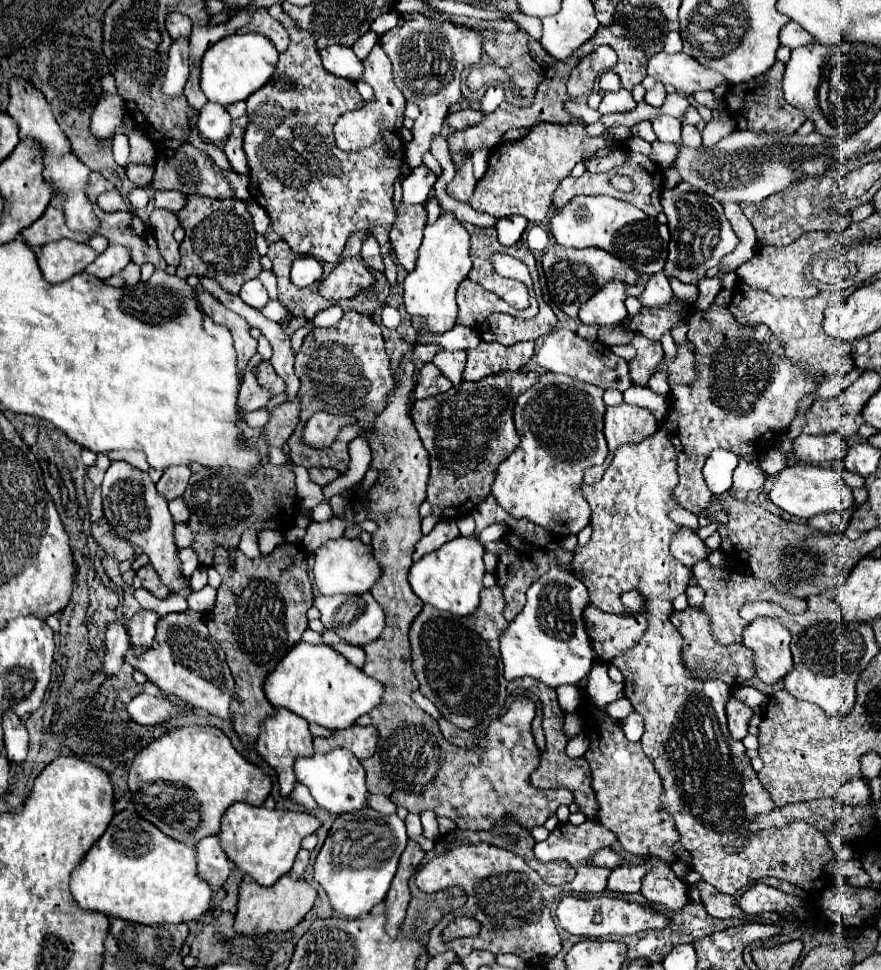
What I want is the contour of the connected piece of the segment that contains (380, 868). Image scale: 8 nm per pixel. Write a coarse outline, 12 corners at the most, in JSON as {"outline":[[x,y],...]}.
{"outline":[[373,808],[341,814],[313,880],[335,912],[385,900],[405,822]]}

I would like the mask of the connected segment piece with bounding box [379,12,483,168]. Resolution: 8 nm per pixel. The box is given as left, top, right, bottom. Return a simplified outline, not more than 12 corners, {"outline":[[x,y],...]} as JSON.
{"outline":[[405,14],[379,36],[393,80],[419,106],[415,168],[481,62],[481,36]]}

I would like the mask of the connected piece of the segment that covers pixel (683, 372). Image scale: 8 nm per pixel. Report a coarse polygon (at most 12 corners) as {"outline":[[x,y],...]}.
{"outline":[[693,344],[677,346],[671,362],[661,360],[655,372],[667,372],[669,386],[697,378]]}

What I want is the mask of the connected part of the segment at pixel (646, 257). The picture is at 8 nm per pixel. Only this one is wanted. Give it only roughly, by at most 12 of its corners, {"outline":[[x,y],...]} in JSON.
{"outline":[[575,196],[549,222],[565,248],[663,272],[667,224],[613,196]]}

